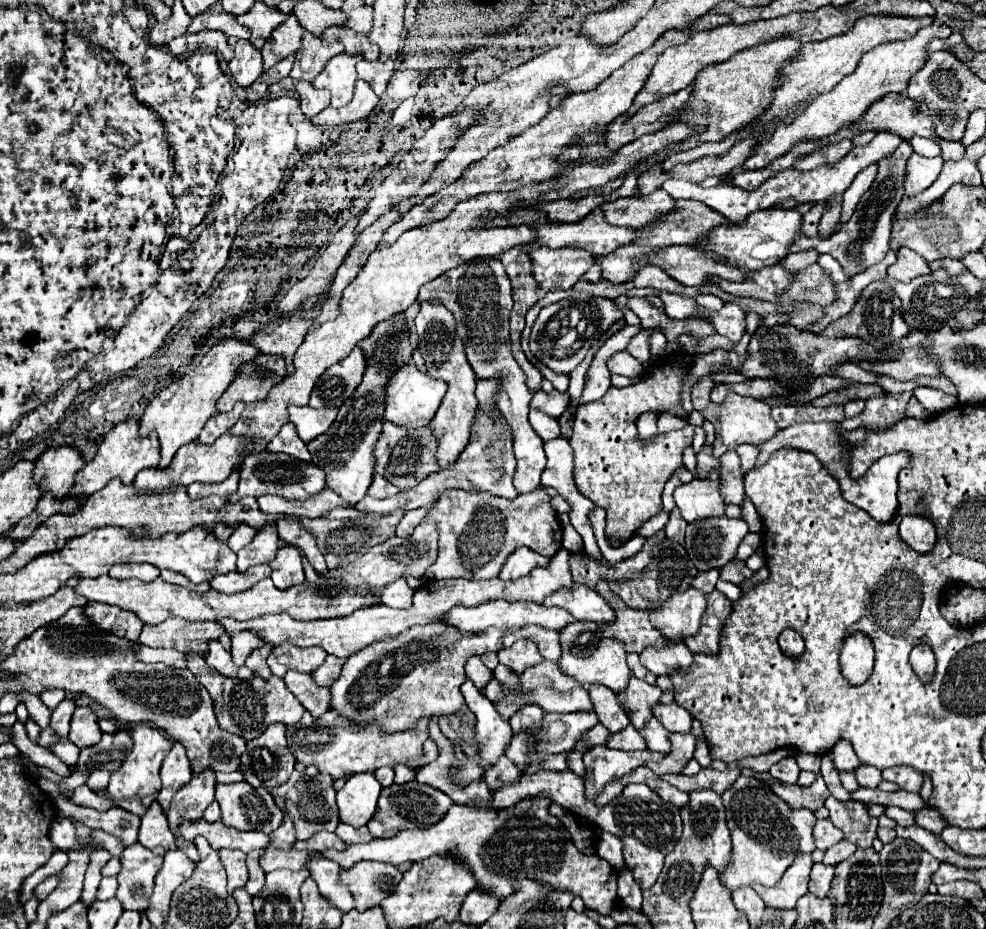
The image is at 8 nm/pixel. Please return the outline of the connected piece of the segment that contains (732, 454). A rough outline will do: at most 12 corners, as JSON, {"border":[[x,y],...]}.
{"border":[[736,451],[720,457],[720,493],[744,501],[744,473]]}

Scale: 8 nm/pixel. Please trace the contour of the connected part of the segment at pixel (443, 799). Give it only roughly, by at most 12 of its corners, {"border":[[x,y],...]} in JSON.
{"border":[[416,781],[382,789],[374,838],[436,825],[446,793]]}

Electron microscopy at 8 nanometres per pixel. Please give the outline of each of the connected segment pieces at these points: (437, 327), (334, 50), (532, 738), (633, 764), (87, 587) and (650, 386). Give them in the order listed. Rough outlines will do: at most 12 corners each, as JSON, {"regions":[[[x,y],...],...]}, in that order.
{"regions":[[[422,301],[414,319],[428,375],[448,385],[430,427],[450,467],[470,439],[476,375],[454,315]],[[304,33],[294,53],[292,79],[314,81],[326,63],[344,51]],[[594,711],[544,713],[538,733],[520,731],[508,759],[524,769],[538,759],[570,751],[598,725]],[[594,745],[584,753],[586,797],[660,761],[662,753]],[[160,577],[80,579],[88,603],[132,611],[144,625],[288,613],[346,617],[372,599],[324,599],[316,583],[202,595]],[[702,337],[630,387],[578,405],[574,483],[624,545],[662,509],[692,427],[636,437],[646,411],[680,405],[694,359],[732,351]]]}

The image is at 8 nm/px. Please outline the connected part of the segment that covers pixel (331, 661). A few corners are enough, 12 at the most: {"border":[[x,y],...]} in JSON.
{"border":[[328,655],[312,679],[320,687],[330,687],[340,677],[346,659]]}

